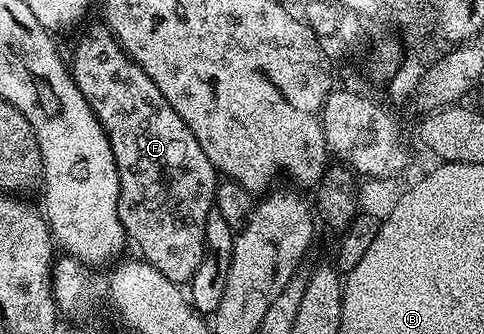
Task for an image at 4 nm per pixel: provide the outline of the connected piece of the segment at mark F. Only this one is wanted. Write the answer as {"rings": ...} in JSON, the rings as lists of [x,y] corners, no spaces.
{"rings":[[[106,24],[91,25],[75,41],[69,68],[81,95],[95,112],[105,135],[111,144],[113,159],[119,172],[119,218],[123,232],[135,240],[142,260],[149,262],[165,279],[175,285],[186,286],[193,279],[197,267],[201,267],[205,243],[205,219],[215,203],[217,174],[209,163],[201,143],[193,139],[193,131],[173,111],[173,107],[161,95],[157,83],[141,71],[141,67],[119,45],[119,41]]]}

